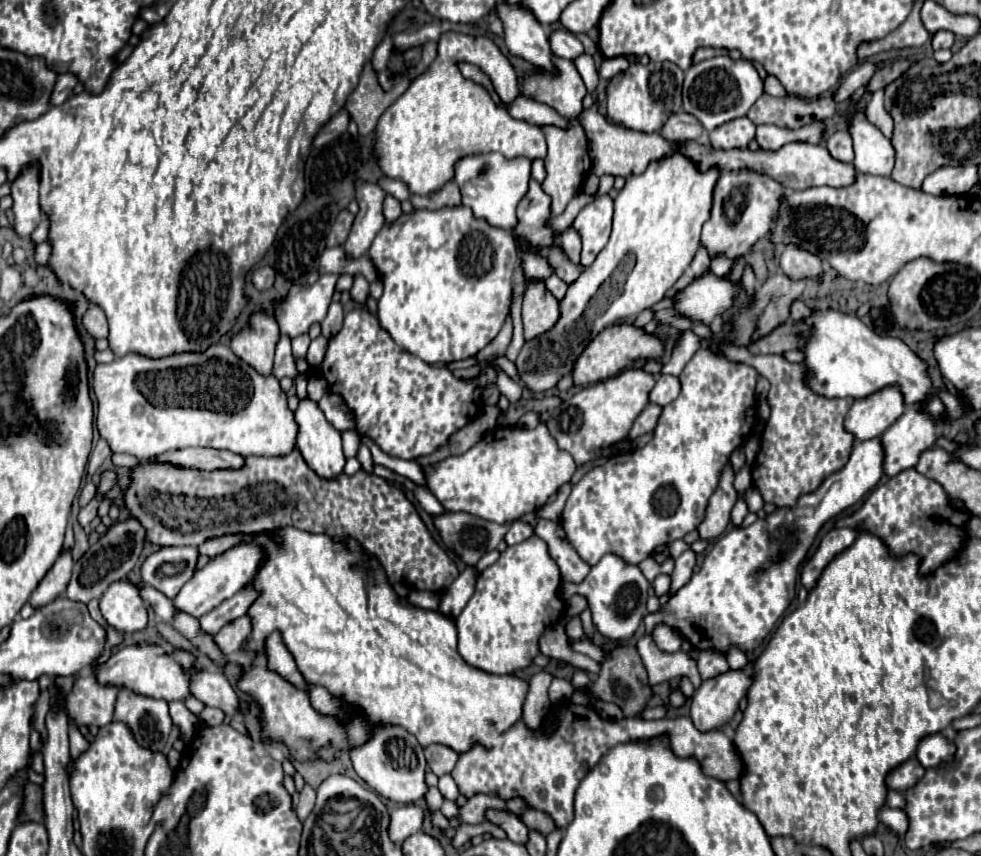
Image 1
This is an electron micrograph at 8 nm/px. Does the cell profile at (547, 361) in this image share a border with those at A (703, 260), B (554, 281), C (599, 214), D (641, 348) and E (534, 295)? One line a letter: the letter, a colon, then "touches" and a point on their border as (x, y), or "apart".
A: touches (693, 257)
B: touches (564, 294)
C: touches (608, 236)
D: touches (589, 343)
E: touches (551, 327)

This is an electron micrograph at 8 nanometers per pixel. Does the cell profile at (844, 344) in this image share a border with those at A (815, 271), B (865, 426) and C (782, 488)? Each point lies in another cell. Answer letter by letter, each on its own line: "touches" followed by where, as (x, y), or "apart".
A: apart
B: touches (883, 389)
C: touches (819, 393)

